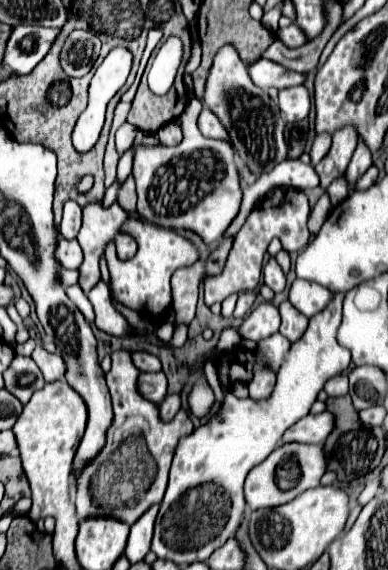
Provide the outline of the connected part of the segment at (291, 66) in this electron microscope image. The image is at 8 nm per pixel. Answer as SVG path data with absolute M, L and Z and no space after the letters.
M335 24L335 26L327 26L321 36L313 38L311 42L307 42L305 46L295 48L295 50L287 48L283 42L275 40L275 42L263 52L263 56L265 56L267 60L273 60L273 62L285 66L287 70L295 70L295 72L299 72L299 74L305 74L305 72L317 68L319 56L321 56L321 52L323 52L323 48L325 48L329 36L331 36L335 30L337 30L337 24Z

